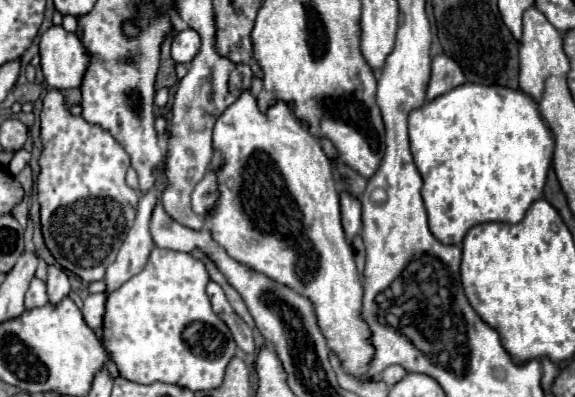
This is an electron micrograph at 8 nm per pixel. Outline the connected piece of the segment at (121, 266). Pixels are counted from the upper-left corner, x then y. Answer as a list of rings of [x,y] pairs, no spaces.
[[[160,176],[154,190],[150,190],[146,196],[140,198],[134,226],[130,228],[116,260],[108,266],[108,272],[106,272],[106,278],[104,278],[106,294],[120,288],[124,282],[128,282],[136,272],[140,272],[144,268],[144,264],[148,260],[148,254],[154,248],[150,230],[148,230],[148,222],[150,222],[152,208],[156,204],[162,188],[164,188],[164,176]]]

